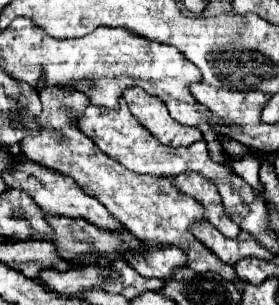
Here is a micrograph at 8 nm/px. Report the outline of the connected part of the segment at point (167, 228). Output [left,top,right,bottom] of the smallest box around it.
[20,86,240,284]

